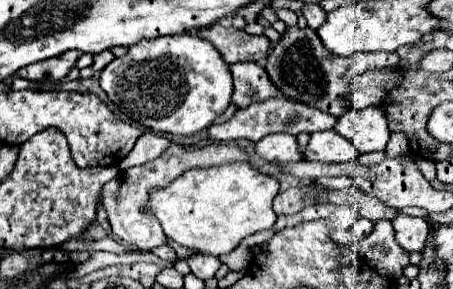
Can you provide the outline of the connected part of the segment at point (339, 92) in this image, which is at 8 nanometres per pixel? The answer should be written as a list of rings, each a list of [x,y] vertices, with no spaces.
[[[291,26],[287,32],[281,36],[275,48],[267,54],[267,64],[265,70],[271,78],[271,82],[291,100],[305,102],[309,106],[315,106],[335,118],[339,118],[349,104],[345,102],[349,84],[353,78],[367,70],[375,68],[397,68],[399,56],[387,54],[387,52],[375,52],[375,54],[353,54],[349,58],[333,56],[331,52],[325,52],[325,46],[321,44],[319,36],[311,28],[299,28]]]

